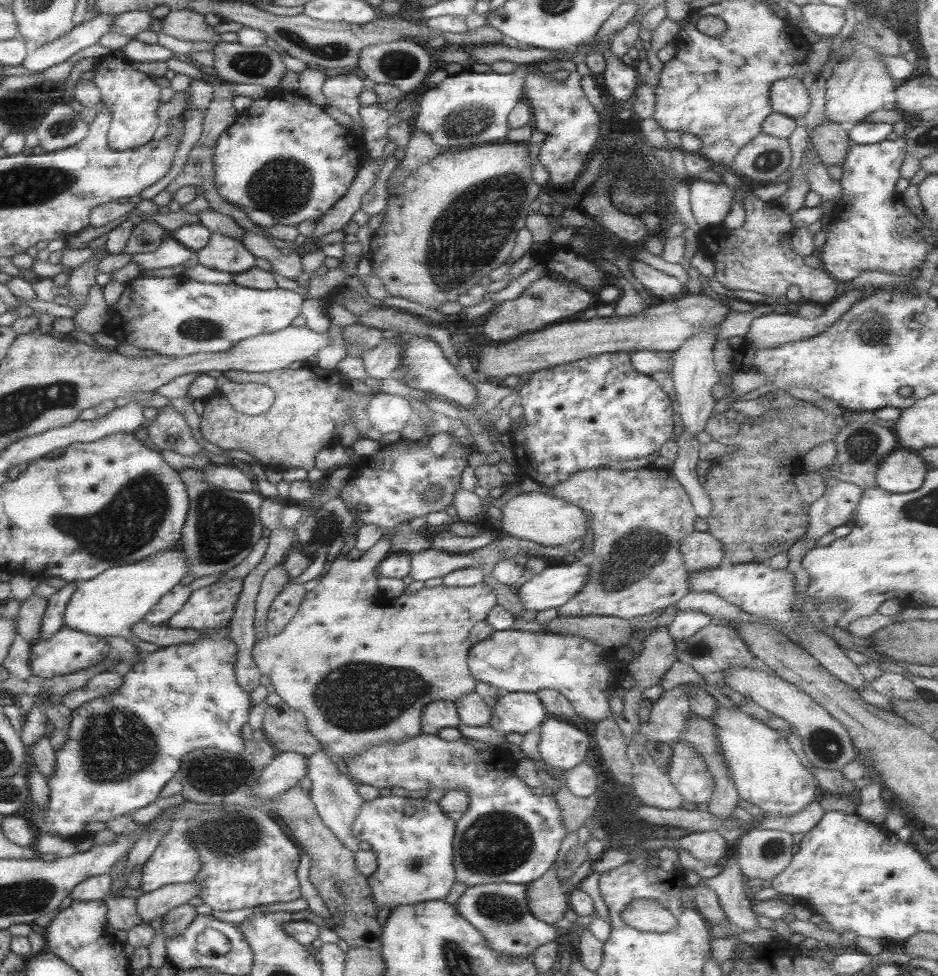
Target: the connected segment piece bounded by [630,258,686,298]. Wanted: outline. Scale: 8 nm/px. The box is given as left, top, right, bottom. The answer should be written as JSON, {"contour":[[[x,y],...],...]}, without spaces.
{"contour":[[[632,258],[631,261],[630,266],[634,278],[644,286],[649,294],[661,298],[669,298],[670,296],[676,298],[676,296],[683,294],[686,285],[682,279],[658,271],[658,269],[636,259]]]}

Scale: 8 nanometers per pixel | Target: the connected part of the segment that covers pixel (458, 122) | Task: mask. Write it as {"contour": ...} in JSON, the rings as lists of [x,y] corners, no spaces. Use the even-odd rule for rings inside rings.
{"contour":[[[519,66],[518,70],[501,74],[477,73],[467,70],[446,77],[422,96],[421,111],[414,115],[413,132],[424,132],[442,150],[468,150],[481,145],[505,142],[508,136],[508,116],[519,104],[523,82],[528,71],[539,72],[539,66]]]}

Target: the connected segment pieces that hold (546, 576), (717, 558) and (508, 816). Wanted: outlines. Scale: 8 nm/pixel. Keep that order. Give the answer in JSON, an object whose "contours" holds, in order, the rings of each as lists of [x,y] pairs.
{"contours":[[[[580,560],[570,564],[553,564],[528,582],[520,585],[518,599],[527,612],[558,608],[572,600],[588,582],[589,566]]],[[[708,532],[689,534],[681,540],[680,550],[689,573],[716,568],[725,560],[723,544]]],[[[420,735],[399,743],[384,743],[367,748],[346,759],[348,774],[361,784],[376,788],[390,788],[397,792],[424,790],[425,788],[445,790],[464,789],[469,792],[469,807],[455,822],[453,838],[453,860],[455,882],[466,886],[488,883],[528,885],[546,874],[555,863],[558,849],[566,836],[557,800],[550,795],[536,795],[532,789],[514,775],[518,760],[503,747],[492,747],[481,751],[470,745],[466,738],[446,741],[442,736]]]]}

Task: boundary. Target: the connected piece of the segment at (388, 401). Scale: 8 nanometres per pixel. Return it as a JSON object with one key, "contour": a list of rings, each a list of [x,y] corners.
{"contour":[[[383,391],[375,393],[367,406],[371,426],[380,430],[387,439],[397,437],[412,413],[407,398],[393,396]]]}

